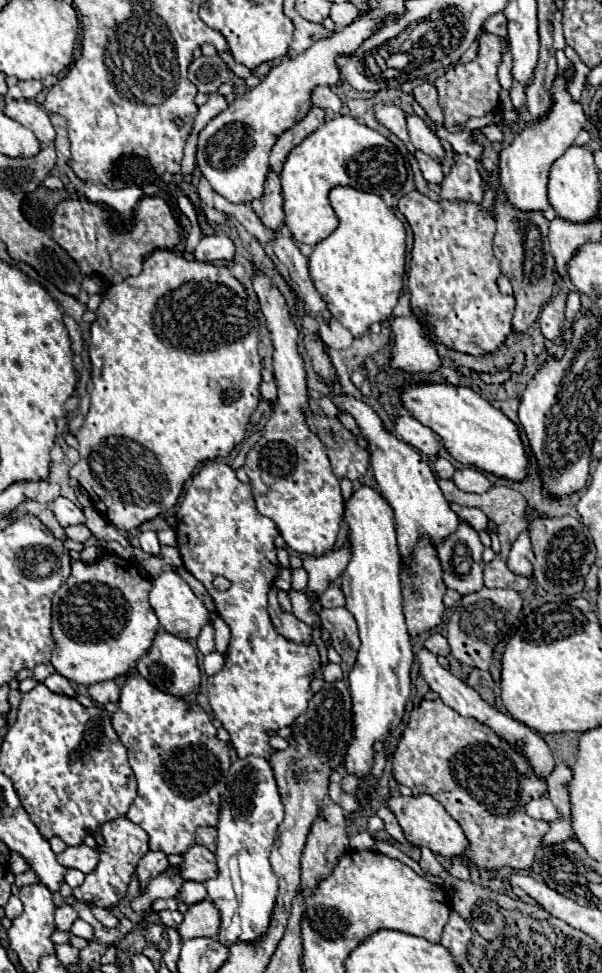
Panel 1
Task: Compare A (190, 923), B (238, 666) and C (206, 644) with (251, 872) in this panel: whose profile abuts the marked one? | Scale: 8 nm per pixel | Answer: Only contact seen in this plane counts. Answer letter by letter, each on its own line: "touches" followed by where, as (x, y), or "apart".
A: touches (219, 912)
B: touches (255, 756)
C: apart

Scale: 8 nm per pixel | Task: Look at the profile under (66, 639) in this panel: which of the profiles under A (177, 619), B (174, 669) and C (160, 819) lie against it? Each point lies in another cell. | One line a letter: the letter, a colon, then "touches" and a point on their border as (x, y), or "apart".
A: touches (153, 608)
B: touches (149, 649)
C: touches (129, 672)

